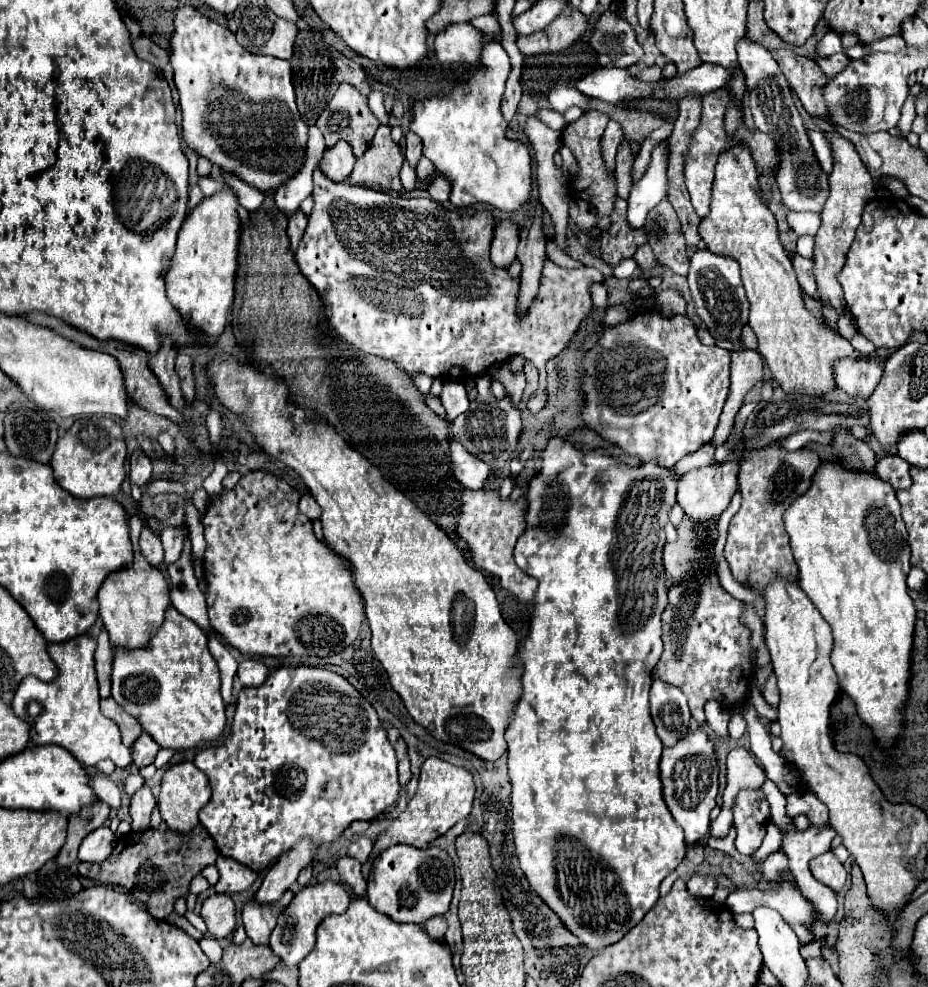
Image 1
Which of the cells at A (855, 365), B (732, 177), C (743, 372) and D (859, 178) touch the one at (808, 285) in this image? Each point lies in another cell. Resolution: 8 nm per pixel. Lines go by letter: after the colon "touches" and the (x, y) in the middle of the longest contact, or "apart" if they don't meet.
A: apart
B: touches (795, 275)
C: apart
D: touches (815, 279)

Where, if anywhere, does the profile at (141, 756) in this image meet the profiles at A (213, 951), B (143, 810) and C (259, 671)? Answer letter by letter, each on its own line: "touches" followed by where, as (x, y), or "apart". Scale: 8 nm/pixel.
A: apart
B: apart
C: apart

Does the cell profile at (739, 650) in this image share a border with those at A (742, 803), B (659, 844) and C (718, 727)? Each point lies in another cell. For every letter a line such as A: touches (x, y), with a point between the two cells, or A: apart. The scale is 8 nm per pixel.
A: apart
B: touches (661, 634)
C: touches (719, 702)

